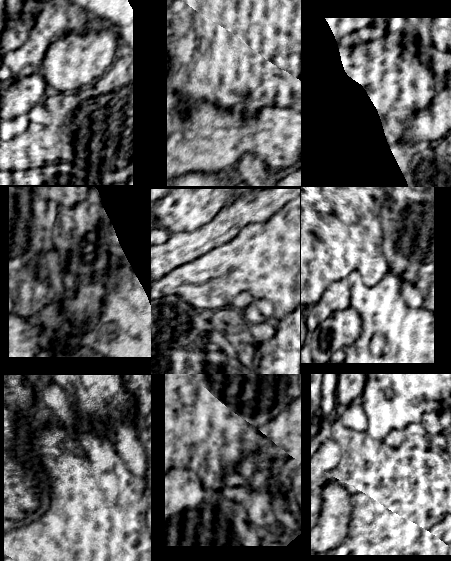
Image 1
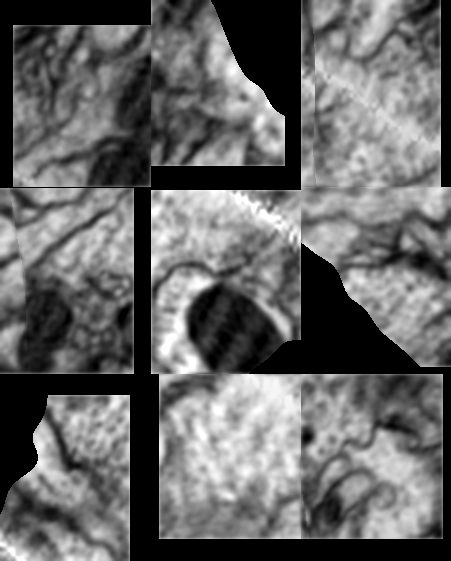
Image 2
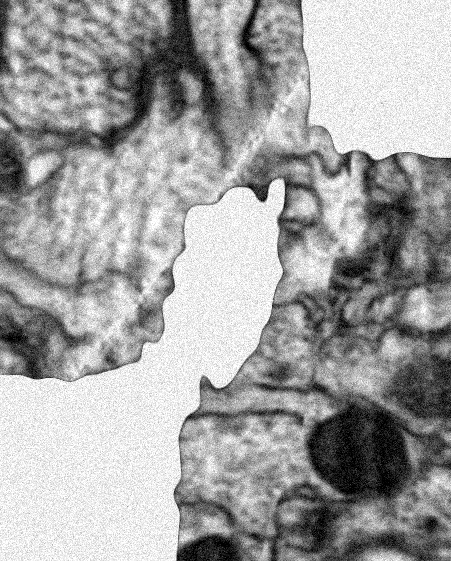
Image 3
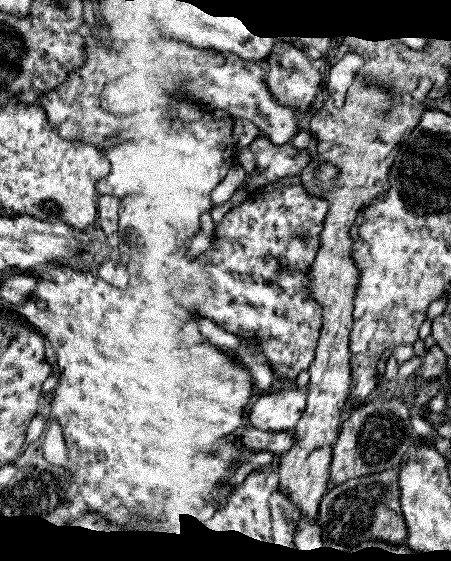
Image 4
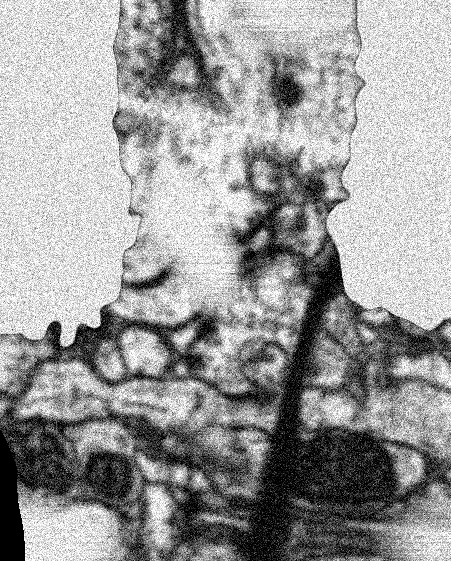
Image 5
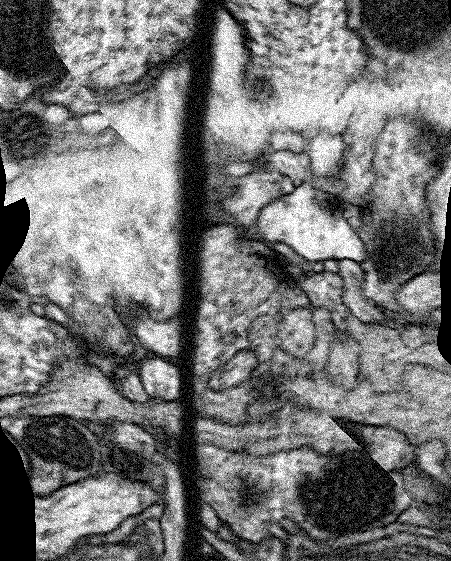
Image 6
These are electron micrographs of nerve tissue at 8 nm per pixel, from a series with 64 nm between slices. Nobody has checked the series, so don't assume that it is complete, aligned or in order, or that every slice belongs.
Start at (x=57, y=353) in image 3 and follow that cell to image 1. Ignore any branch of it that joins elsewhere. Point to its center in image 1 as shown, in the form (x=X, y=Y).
(x=251, y=166)

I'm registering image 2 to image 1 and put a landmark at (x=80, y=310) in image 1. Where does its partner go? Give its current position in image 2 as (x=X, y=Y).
(x=179, y=70)

